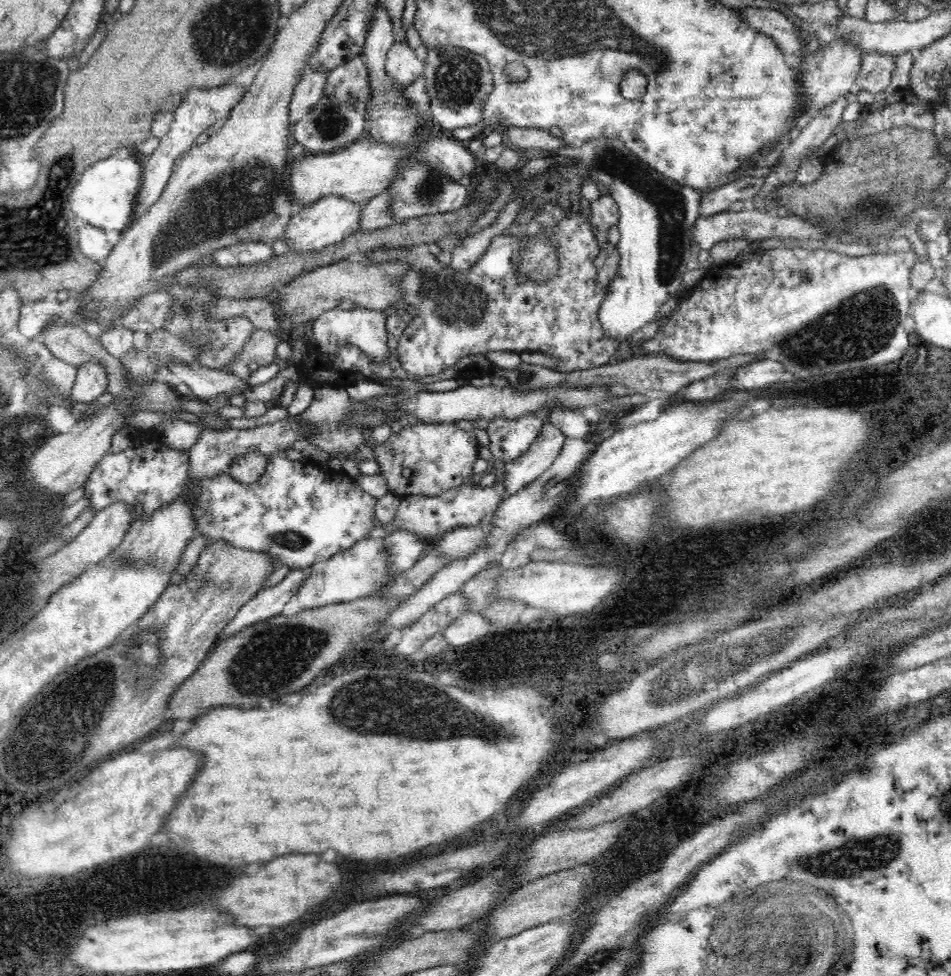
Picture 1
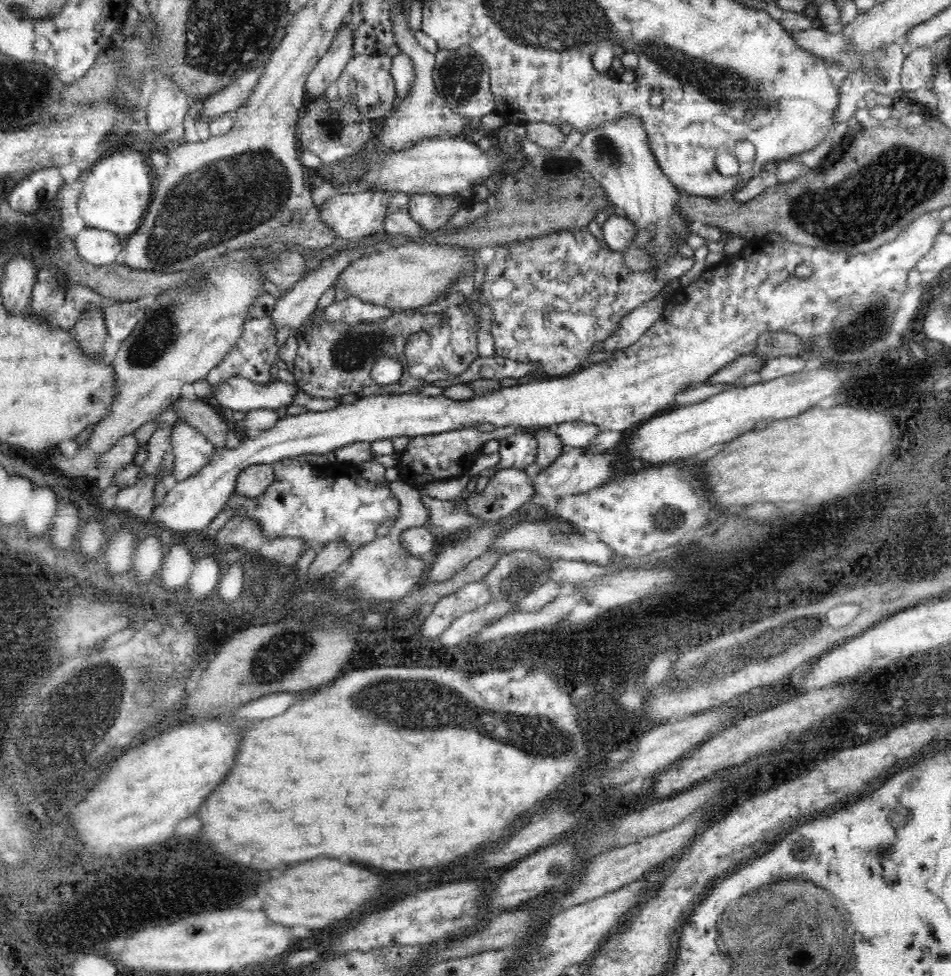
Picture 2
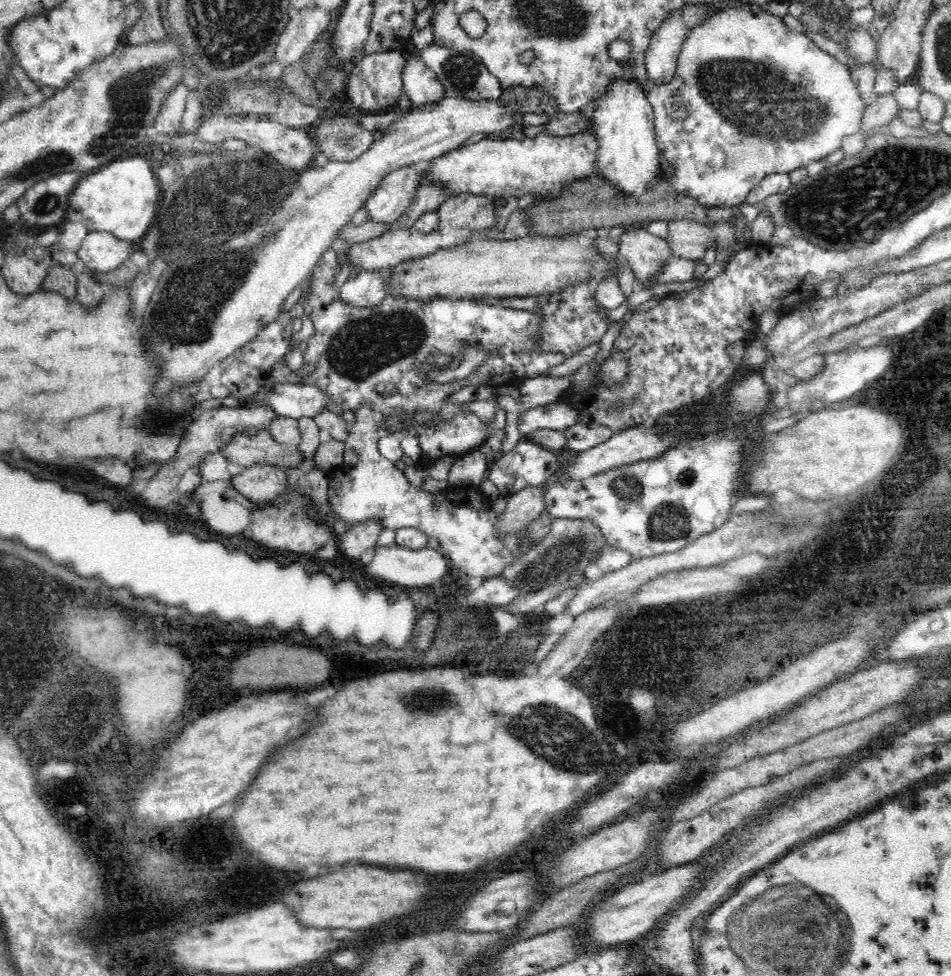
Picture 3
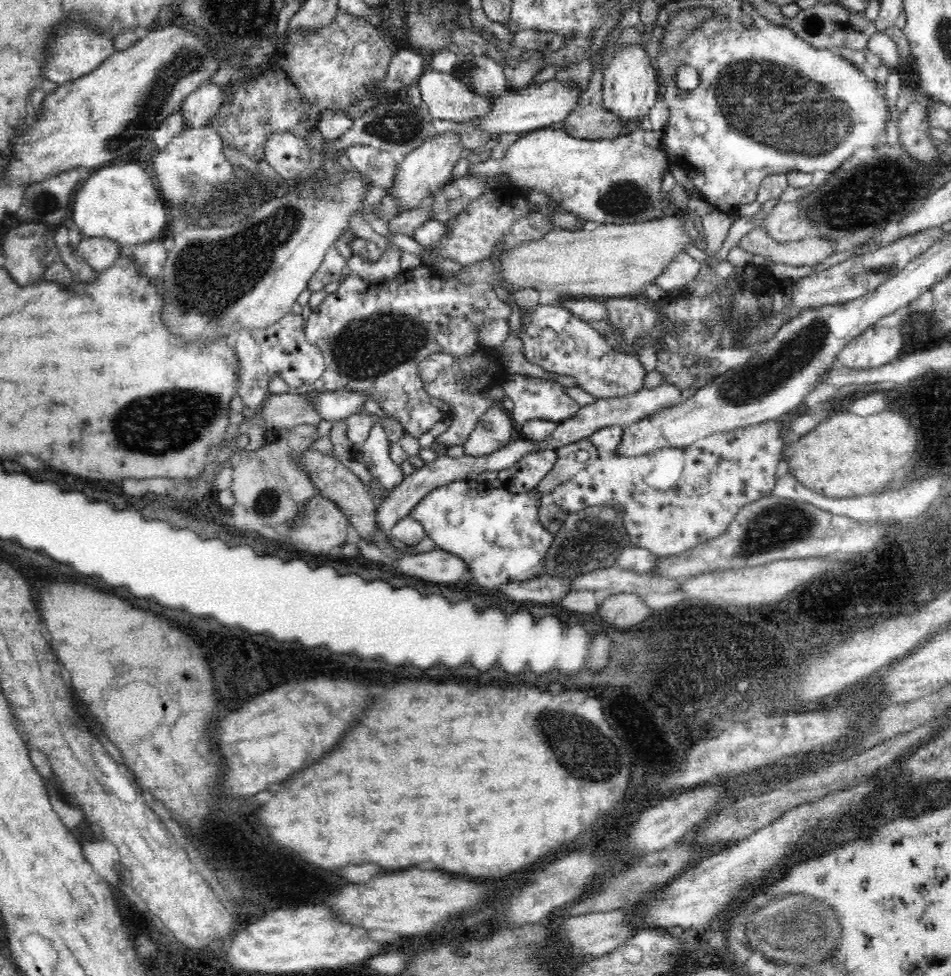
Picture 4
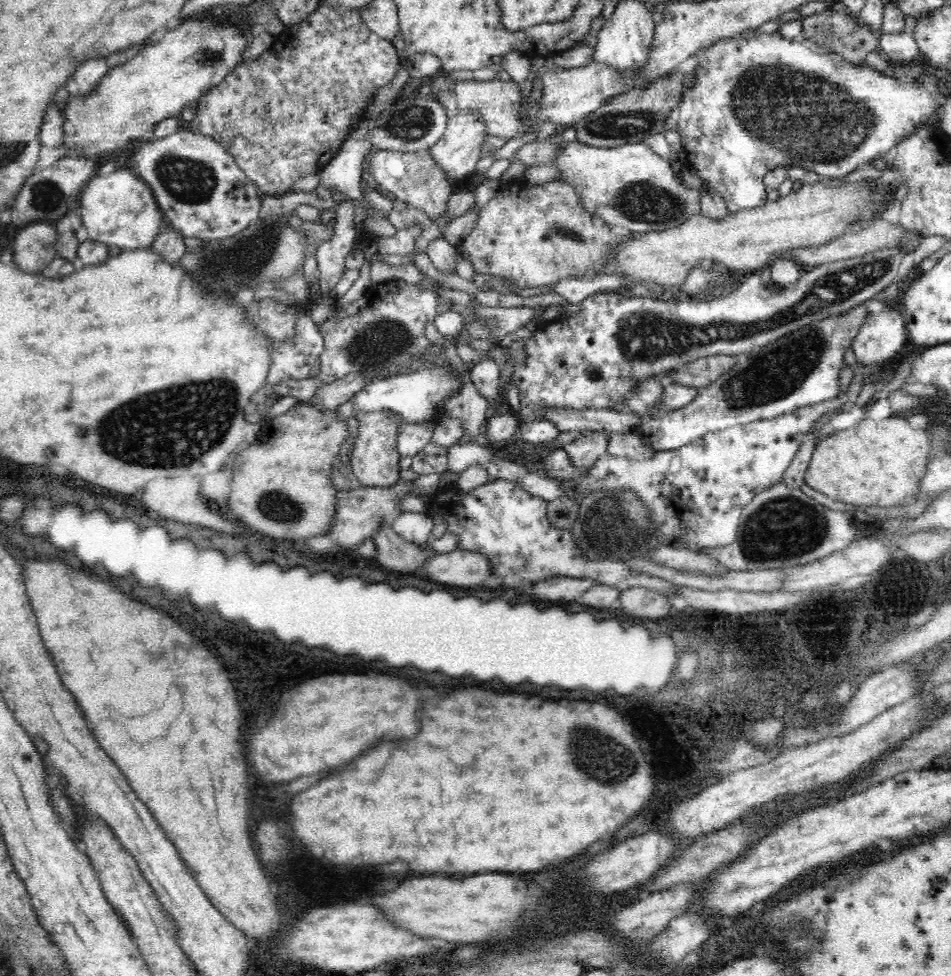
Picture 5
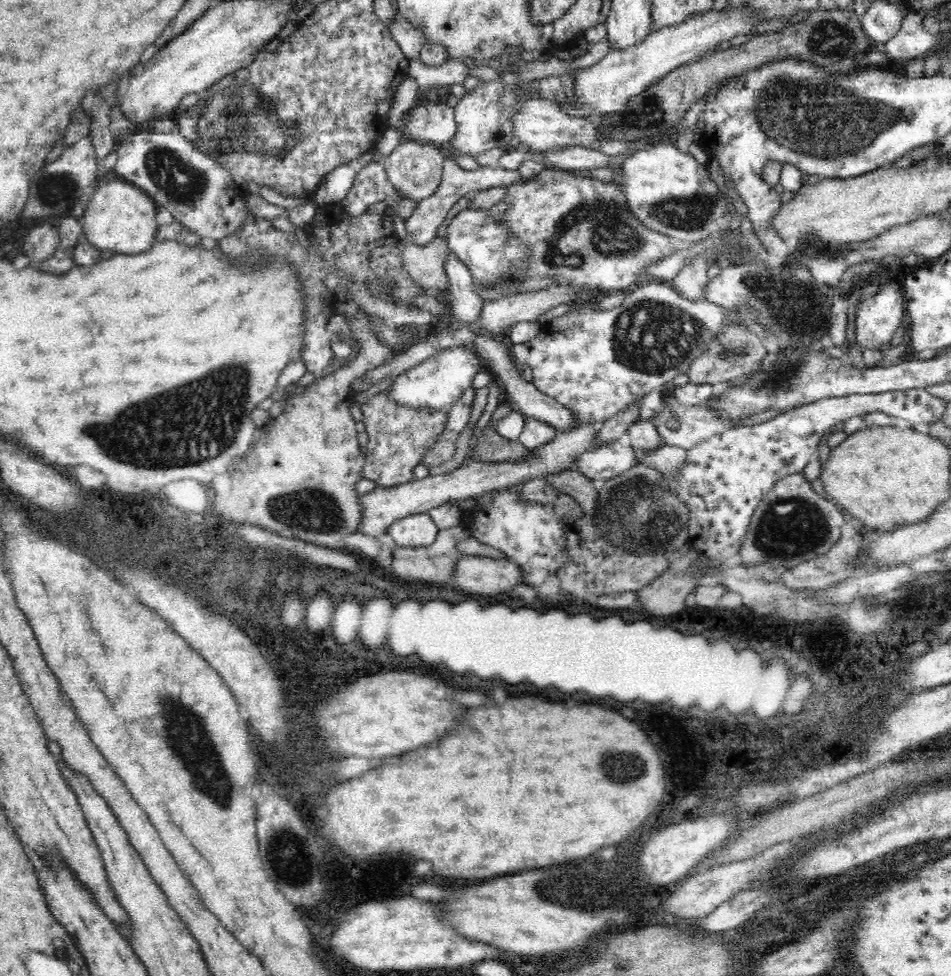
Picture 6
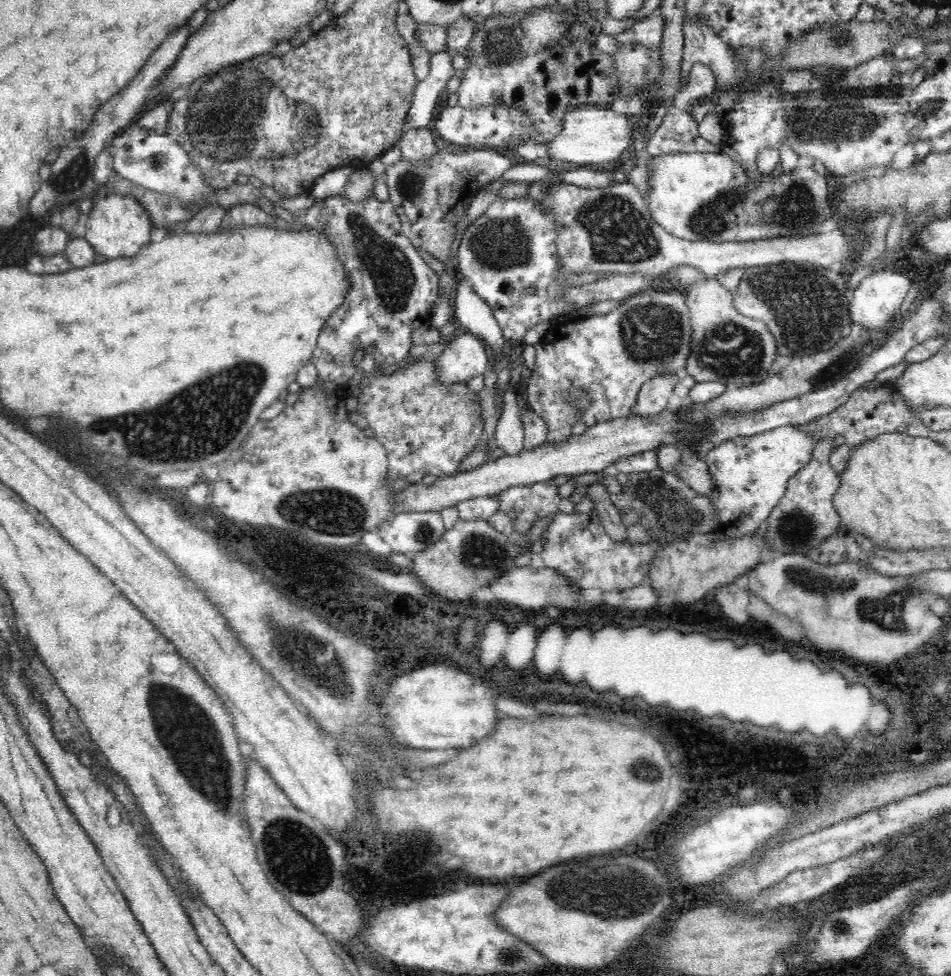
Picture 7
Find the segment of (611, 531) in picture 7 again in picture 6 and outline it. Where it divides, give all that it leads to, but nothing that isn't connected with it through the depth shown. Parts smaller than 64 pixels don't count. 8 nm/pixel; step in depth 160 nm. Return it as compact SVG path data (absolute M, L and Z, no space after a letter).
M562 469L538 478L545 480L558 492L570 495L583 508L586 514L596 513L598 502L597 483L574 469Z

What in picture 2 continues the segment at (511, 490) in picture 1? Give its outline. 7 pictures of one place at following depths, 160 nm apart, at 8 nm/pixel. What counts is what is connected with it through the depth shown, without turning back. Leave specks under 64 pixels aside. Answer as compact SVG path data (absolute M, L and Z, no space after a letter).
M540 427L534 431L537 440L536 457L531 464L522 468L529 476L537 475L542 469L550 466L560 455L563 455L565 445L561 438L549 427Z

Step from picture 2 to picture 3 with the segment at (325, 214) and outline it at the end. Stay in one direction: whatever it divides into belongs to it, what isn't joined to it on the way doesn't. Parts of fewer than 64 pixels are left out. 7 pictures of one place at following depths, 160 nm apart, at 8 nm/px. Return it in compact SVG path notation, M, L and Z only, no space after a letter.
M424 165L406 166L405 168L396 169L390 175L386 176L378 185L378 188L368 194L368 198L363 203L361 210L358 211L355 220L359 220L361 215L367 215L366 221L390 224L394 223L404 212L414 199L414 190L420 187L421 175L423 174Z

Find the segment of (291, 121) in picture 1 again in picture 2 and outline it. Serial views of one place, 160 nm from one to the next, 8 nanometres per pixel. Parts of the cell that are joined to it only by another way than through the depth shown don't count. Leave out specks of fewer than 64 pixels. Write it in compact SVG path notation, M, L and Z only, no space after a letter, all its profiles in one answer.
M348 27L341 28L334 37L328 52L307 76L305 92L309 99L317 100L324 92L326 93L351 58L352 33Z

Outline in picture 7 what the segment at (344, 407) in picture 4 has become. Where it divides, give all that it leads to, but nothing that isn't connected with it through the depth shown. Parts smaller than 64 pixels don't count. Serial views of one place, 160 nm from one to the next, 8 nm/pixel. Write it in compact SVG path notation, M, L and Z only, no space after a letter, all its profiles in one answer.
M468 332L444 345L442 352L432 359L436 379L440 385L466 382L469 378L482 375L488 368L490 358L480 339Z

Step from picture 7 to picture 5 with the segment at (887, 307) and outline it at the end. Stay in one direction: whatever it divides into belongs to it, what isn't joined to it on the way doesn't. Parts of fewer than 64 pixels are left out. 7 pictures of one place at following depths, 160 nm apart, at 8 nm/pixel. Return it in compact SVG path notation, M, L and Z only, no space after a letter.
M892 306L880 314L867 316L851 344L856 361L863 365L880 364L900 352L906 344L906 325L902 312Z

